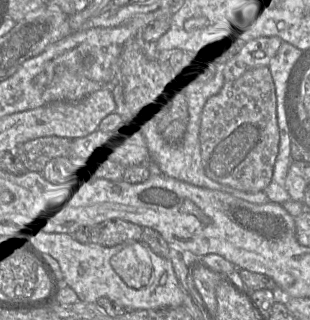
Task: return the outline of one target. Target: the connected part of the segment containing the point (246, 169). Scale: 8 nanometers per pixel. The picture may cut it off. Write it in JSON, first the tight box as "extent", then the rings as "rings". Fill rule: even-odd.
{"extent":[199,66,280,193],"rings":[[[262,66],[246,71],[242,76],[232,82],[224,82],[223,88],[214,96],[210,97],[204,105],[201,114],[199,142],[201,147],[201,159],[205,174],[215,182],[230,186],[247,193],[257,193],[264,191],[270,184],[274,172],[274,165],[279,152],[280,133],[277,120],[277,104],[275,85],[268,66]]]}

